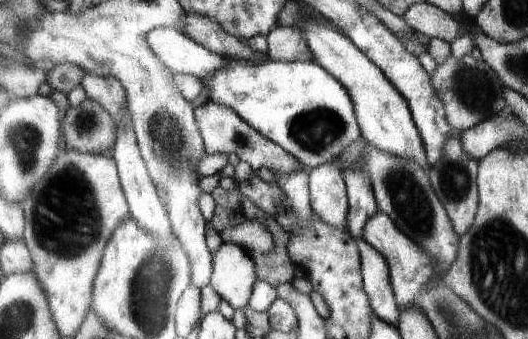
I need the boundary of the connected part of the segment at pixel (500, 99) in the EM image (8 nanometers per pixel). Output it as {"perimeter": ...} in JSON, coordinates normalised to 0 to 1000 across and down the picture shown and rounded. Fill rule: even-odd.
{"perimeter":[[[892,159],[875,174],[854,162],[822,206],[816,236],[828,280],[835,283],[837,304],[843,307],[848,363],[858,383],[879,389],[907,360],[934,351],[956,324],[964,327],[953,248],[941,215],[919,180],[905,180]]]}

